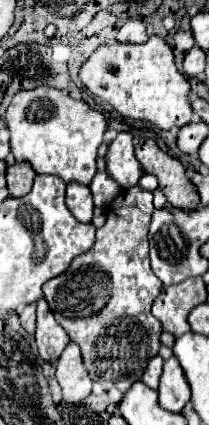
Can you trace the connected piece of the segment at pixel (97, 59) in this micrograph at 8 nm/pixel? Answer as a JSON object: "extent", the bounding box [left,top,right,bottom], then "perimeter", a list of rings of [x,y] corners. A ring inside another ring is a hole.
{"extent":[80,36,192,130],"perimeter":[[[158,36],[144,44],[104,44],[80,68],[80,80],[94,94],[126,118],[146,120],[162,130],[186,126],[192,120],[188,100],[190,82],[178,72],[172,48]]]}

